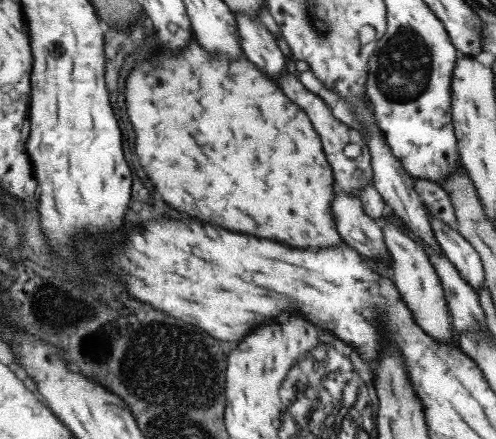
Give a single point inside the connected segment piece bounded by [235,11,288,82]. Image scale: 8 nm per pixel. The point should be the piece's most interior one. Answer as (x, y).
(259, 44)

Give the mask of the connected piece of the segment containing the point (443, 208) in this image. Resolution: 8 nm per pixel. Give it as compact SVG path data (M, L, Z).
M413 179L413 190L418 195L418 199L429 212L430 216L438 217L442 222L445 222L449 227L457 230L457 222L455 219L455 211L449 196L436 183L423 179Z

